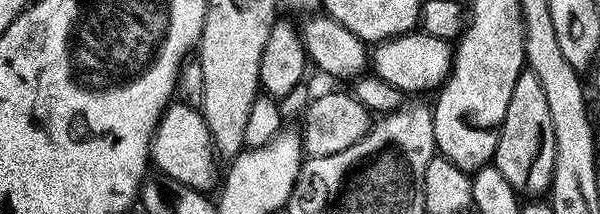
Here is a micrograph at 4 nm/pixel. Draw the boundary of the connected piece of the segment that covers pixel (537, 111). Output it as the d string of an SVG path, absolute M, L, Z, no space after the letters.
M523 70L516 82L516 90L512 90L512 102L508 102L508 114L498 135L493 167L508 178L515 192L526 198L538 198L549 193L550 183L554 180L555 162L556 138L544 86L534 72Z

